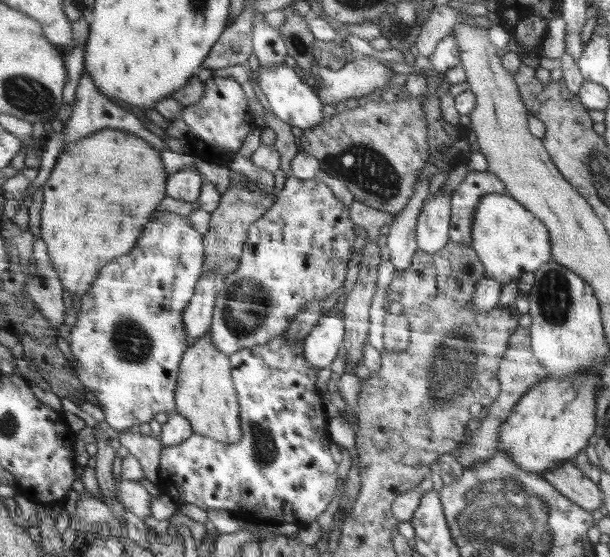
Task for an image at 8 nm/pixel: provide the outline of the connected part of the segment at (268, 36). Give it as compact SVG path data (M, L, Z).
M253 10L252 46L261 68L278 67L285 62L287 48L276 28L271 27L264 14Z

